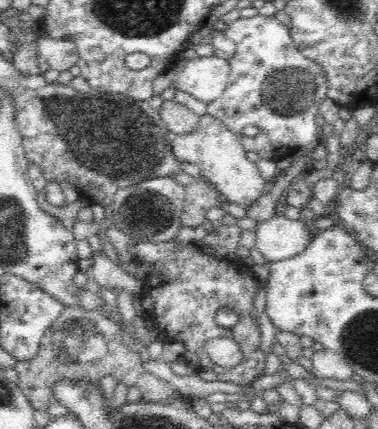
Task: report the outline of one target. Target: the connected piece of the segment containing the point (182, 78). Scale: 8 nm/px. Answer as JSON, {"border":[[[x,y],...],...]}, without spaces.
{"border":[[[197,56],[172,76],[177,90],[207,105],[219,99],[226,90],[230,75],[229,61],[217,56]]]}

